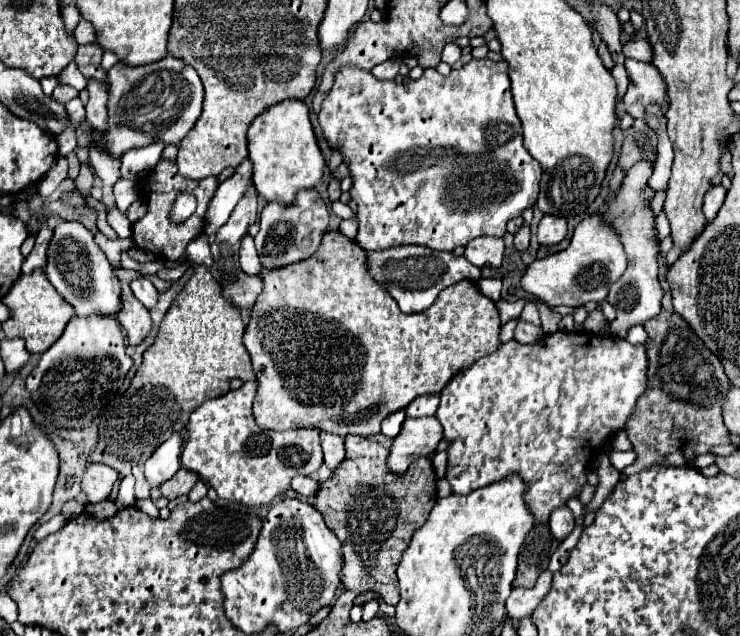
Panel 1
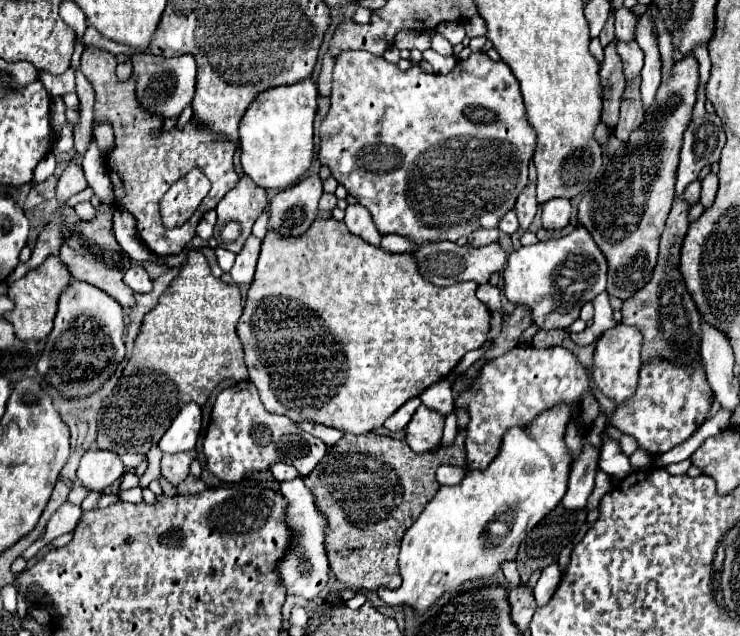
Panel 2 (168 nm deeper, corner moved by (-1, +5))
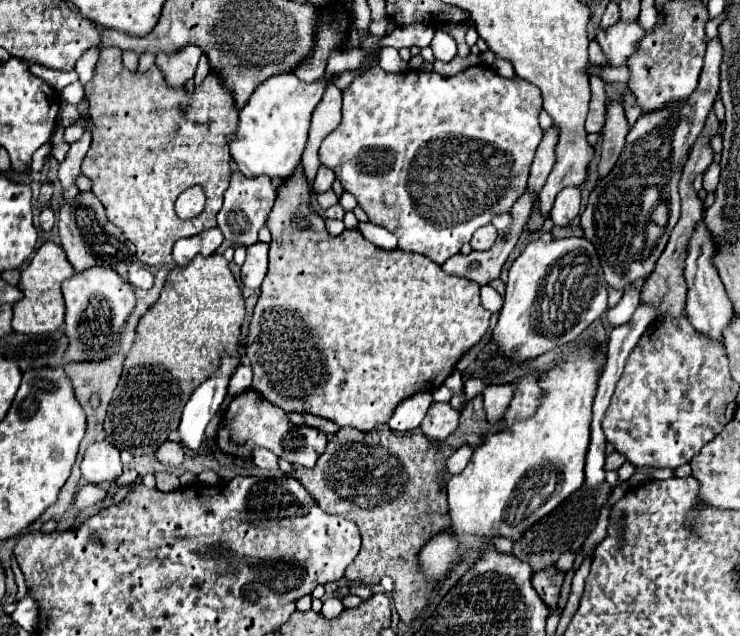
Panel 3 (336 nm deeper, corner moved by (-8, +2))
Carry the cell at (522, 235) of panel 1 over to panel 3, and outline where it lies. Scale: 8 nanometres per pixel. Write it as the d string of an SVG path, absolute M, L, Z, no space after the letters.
M551 125L547 131L543 131L543 139L537 147L533 165L531 165L531 175L529 175L529 187L539 195L539 189L543 187L543 181L549 177L553 165L555 165L555 145L559 141L559 129Z

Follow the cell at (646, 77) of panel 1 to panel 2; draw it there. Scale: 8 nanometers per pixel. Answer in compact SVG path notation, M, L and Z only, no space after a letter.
M618 42L618 54L624 64L624 76L628 82L634 82L644 66L644 52L636 42Z

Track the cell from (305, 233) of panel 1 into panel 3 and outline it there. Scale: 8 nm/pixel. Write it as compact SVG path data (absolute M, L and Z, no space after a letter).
M321 165L321 167L319 167L319 173L317 173L317 179L315 179L315 191L317 191L317 193L329 191L331 185L333 185L333 179L335 179L335 173L333 173L329 167Z

